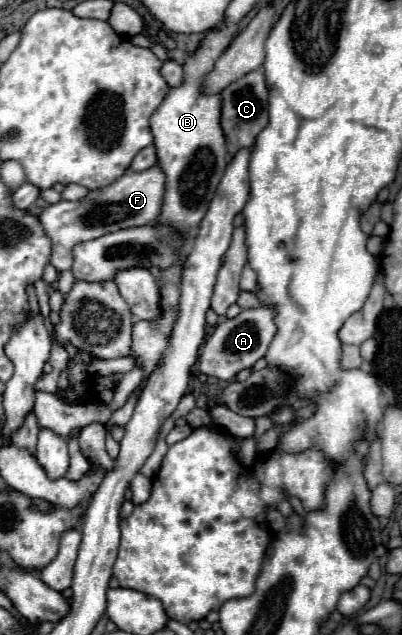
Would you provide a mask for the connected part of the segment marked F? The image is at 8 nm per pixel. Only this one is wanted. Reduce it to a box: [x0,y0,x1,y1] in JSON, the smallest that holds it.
[38,166,164,272]

